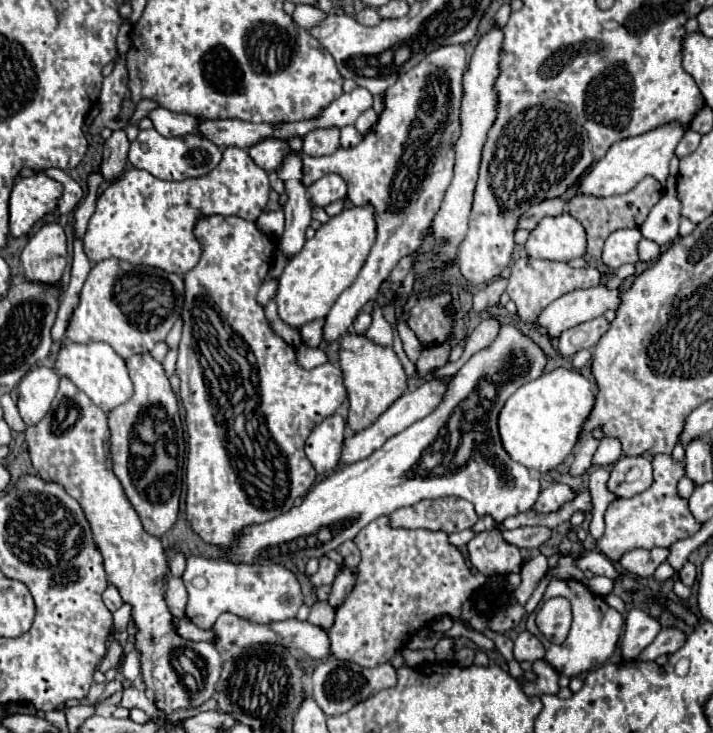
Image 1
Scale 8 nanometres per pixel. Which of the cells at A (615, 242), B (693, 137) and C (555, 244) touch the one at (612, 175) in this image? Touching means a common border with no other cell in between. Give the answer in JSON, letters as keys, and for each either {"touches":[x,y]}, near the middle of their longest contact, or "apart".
{"A":"apart","B":{"touches":[679,142]},"C":"apart"}

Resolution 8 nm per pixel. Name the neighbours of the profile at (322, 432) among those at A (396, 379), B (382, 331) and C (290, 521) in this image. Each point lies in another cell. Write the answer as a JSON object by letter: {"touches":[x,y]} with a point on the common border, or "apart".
{"A":{"touches":[346,424]},"B":"apart","C":{"touches":[332,471]}}

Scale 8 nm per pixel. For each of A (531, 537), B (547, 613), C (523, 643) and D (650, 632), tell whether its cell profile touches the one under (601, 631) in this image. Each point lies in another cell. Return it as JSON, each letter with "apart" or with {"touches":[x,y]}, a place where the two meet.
{"A":"apart","B":{"touches":[570,625]},"C":{"touches":[538,640]},"D":{"touches":[622,630]}}

